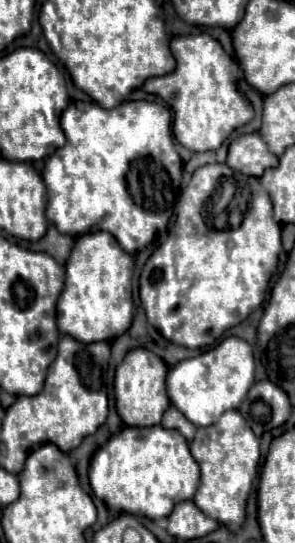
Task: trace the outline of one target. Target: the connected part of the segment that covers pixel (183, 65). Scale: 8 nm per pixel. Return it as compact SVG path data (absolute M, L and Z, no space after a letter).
M209 33L181 35L171 39L177 69L163 77L145 81L143 91L159 95L173 109L173 135L191 153L215 151L241 125L253 119L253 107L237 89L237 63Z

